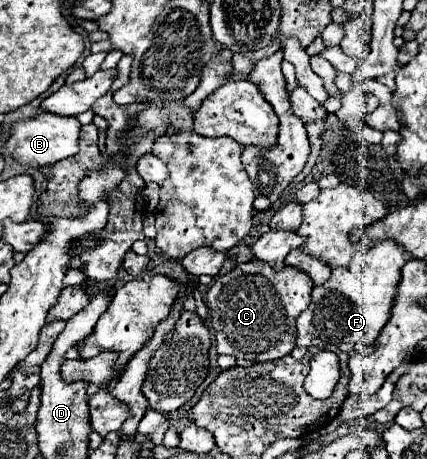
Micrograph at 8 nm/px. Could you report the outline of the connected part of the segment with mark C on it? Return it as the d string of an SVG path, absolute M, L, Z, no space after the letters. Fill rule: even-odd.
M249 261L215 279L205 295L215 331L217 351L235 359L275 361L295 349L295 321L311 303L311 281L295 267L275 271L267 263Z

